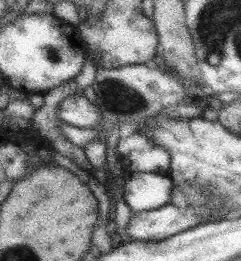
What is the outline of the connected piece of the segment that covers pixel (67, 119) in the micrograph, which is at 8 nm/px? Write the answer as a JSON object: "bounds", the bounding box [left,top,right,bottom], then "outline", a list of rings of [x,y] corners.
{"bounds":[56,94,102,128],"outline":[[[71,94],[57,105],[56,117],[67,125],[80,128],[95,128],[102,121],[98,105],[90,102],[83,94]]]}

